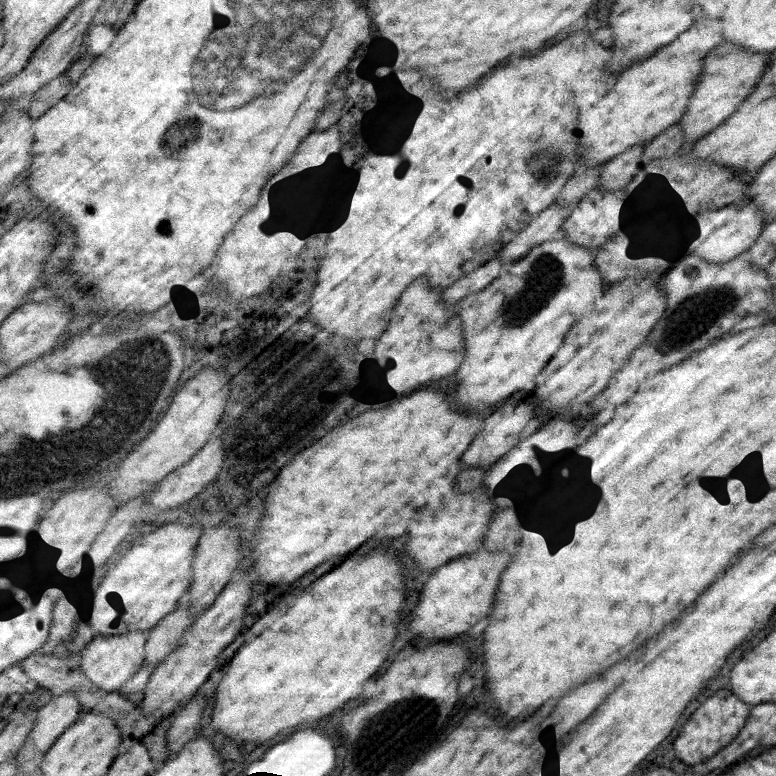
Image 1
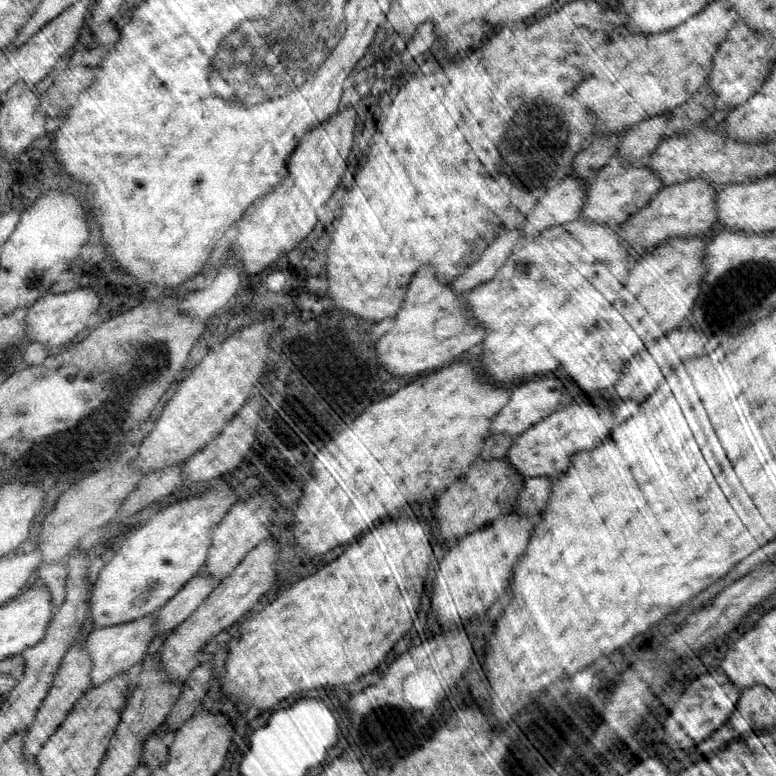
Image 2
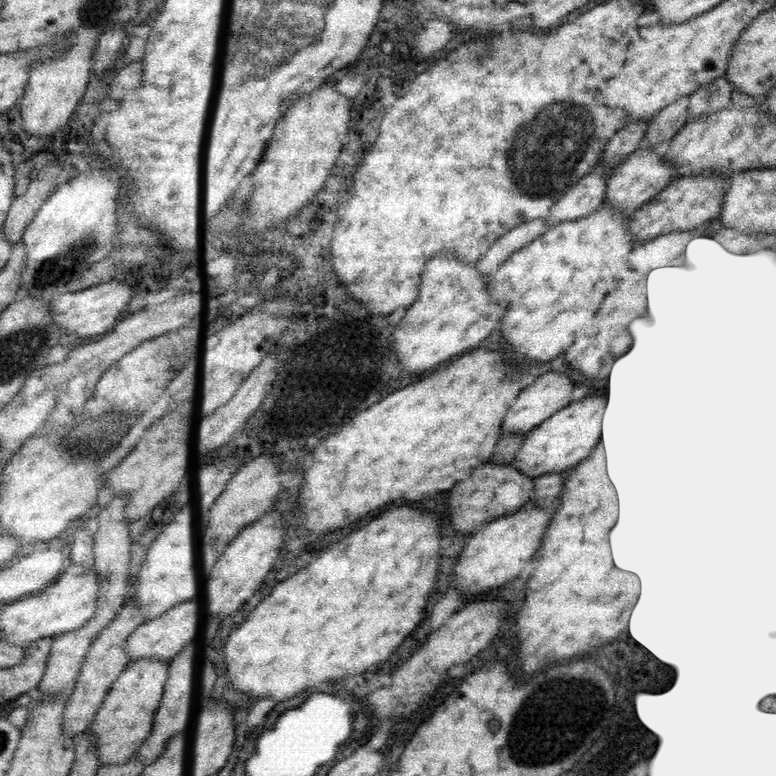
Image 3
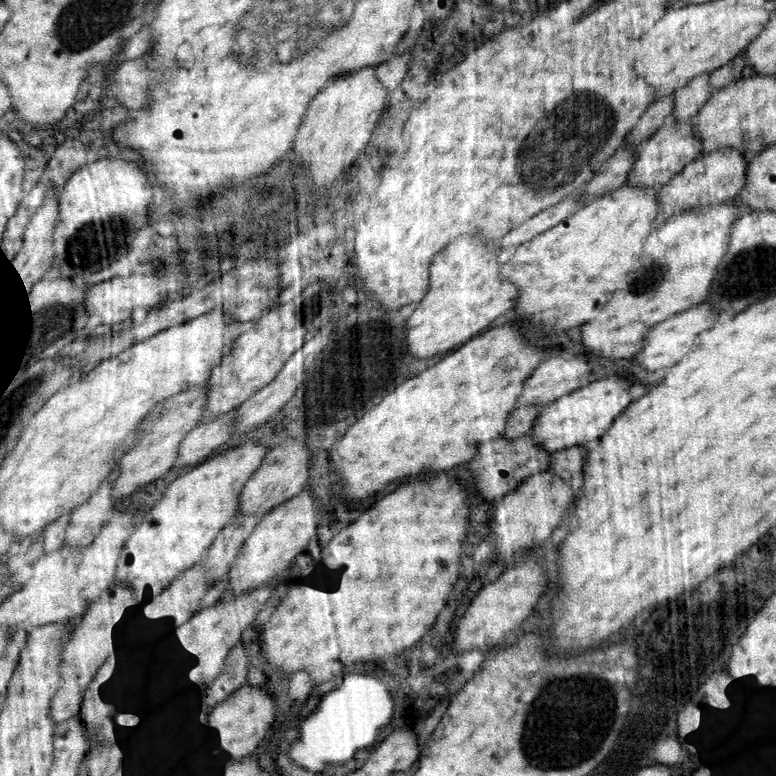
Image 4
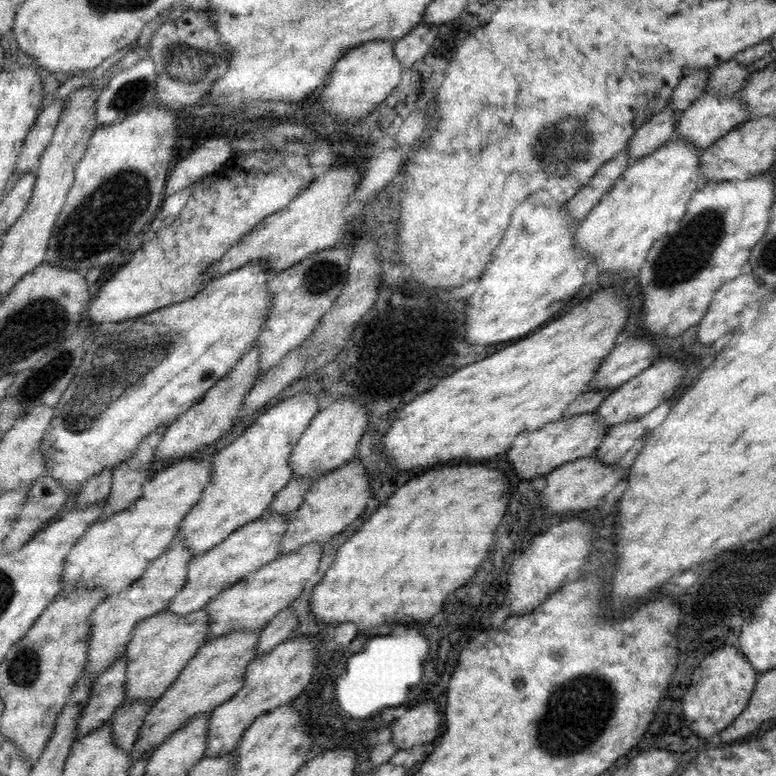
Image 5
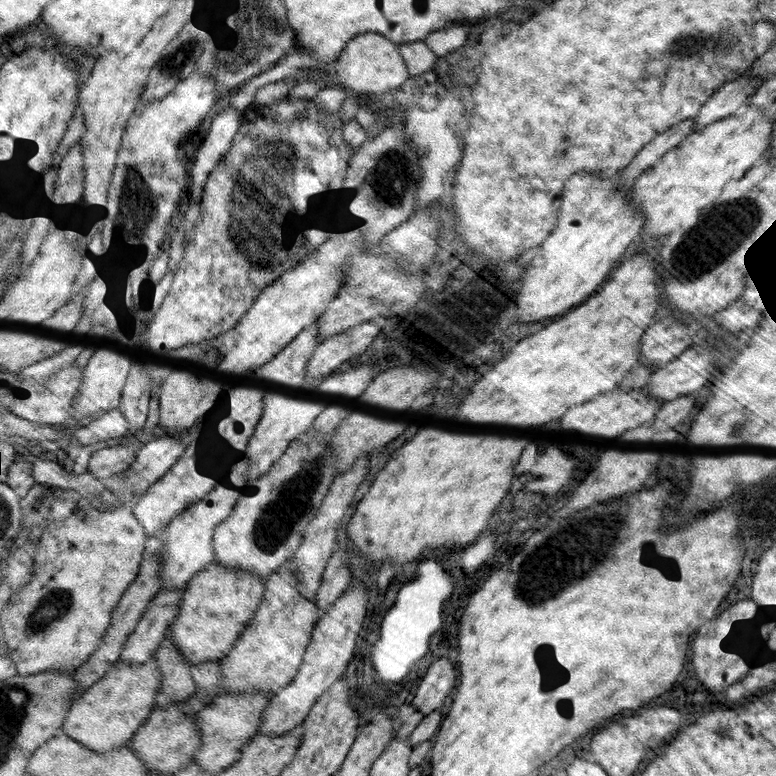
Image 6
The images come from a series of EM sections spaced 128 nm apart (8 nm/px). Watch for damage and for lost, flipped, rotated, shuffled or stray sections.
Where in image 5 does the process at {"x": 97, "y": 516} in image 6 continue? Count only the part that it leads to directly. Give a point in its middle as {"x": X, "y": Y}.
{"x": 36, "y": 677}

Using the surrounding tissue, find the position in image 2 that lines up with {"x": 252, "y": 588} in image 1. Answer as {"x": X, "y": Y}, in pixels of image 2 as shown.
{"x": 254, "y": 580}

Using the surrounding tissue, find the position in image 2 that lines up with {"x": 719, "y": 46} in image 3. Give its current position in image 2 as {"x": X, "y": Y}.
{"x": 715, "y": 44}

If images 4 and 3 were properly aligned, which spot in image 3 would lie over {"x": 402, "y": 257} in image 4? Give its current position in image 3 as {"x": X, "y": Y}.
{"x": 401, "y": 250}

